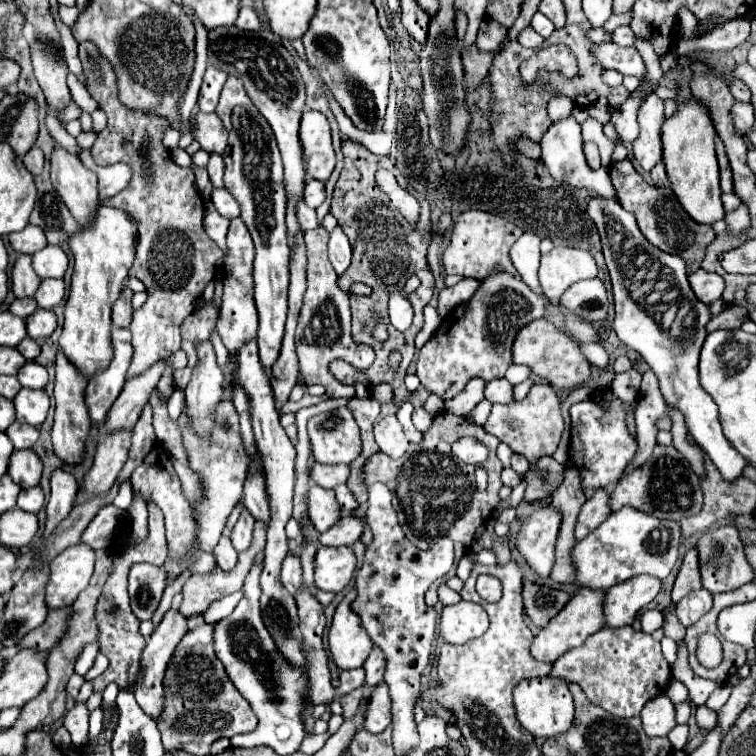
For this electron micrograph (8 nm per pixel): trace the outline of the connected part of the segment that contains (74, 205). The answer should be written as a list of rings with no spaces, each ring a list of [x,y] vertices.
[[[56,146],[50,156],[50,180],[80,226],[88,226],[98,204],[96,174],[76,154]]]

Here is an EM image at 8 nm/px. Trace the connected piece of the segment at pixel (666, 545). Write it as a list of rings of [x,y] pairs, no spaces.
[[[630,506],[612,512],[594,532],[580,540],[572,550],[576,578],[574,584],[590,590],[608,590],[628,578],[648,574],[666,578],[676,564],[680,542],[680,524],[658,520],[650,514],[638,512]]]

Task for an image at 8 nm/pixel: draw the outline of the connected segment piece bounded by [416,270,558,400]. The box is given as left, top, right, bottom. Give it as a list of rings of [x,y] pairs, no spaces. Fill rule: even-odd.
[[[494,270],[490,278],[480,282],[474,298],[454,308],[452,314],[446,316],[440,328],[432,334],[432,338],[418,350],[416,374],[421,384],[430,394],[452,400],[472,378],[504,378],[504,372],[512,364],[512,344],[518,330],[532,320],[544,318],[548,304],[558,306],[558,302],[544,300],[512,274]]]

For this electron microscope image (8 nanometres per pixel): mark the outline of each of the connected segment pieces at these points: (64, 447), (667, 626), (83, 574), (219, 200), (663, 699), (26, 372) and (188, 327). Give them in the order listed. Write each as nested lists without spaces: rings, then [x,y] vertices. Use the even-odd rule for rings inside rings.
[[[58,352],[56,356],[56,386],[54,386],[54,400],[56,400],[56,414],[54,414],[54,428],[52,428],[52,442],[56,454],[64,462],[80,462],[84,454],[84,440],[90,432],[90,418],[88,406],[84,402],[84,386],[86,378],[72,366],[72,362]]]
[[[674,610],[666,616],[666,622],[664,622],[664,634],[668,636],[668,638],[672,638],[676,644],[680,644],[682,640],[684,640],[684,632],[686,632],[686,628],[680,624],[678,618],[674,616]]]
[[[76,544],[60,552],[50,562],[50,578],[46,584],[46,606],[50,610],[70,606],[74,598],[88,586],[94,574],[94,550]]]
[[[214,190],[214,192],[212,192],[212,204],[214,204],[216,210],[218,210],[224,218],[228,218],[228,220],[240,216],[240,206],[238,206],[238,202],[234,200],[234,196],[228,194],[228,190]]]
[[[656,696],[642,708],[641,720],[646,734],[651,737],[667,737],[676,726],[674,722],[674,704],[668,696]]]
[[[26,362],[18,372],[18,380],[24,388],[44,388],[48,384],[48,372],[38,362]]]
[[[206,304],[204,308],[196,310],[194,314],[190,314],[186,318],[186,322],[182,322],[182,350],[186,352],[188,359],[187,366],[194,367],[198,361],[196,348],[194,348],[194,340],[210,340],[210,332],[214,330],[218,320],[218,310],[212,304]]]

